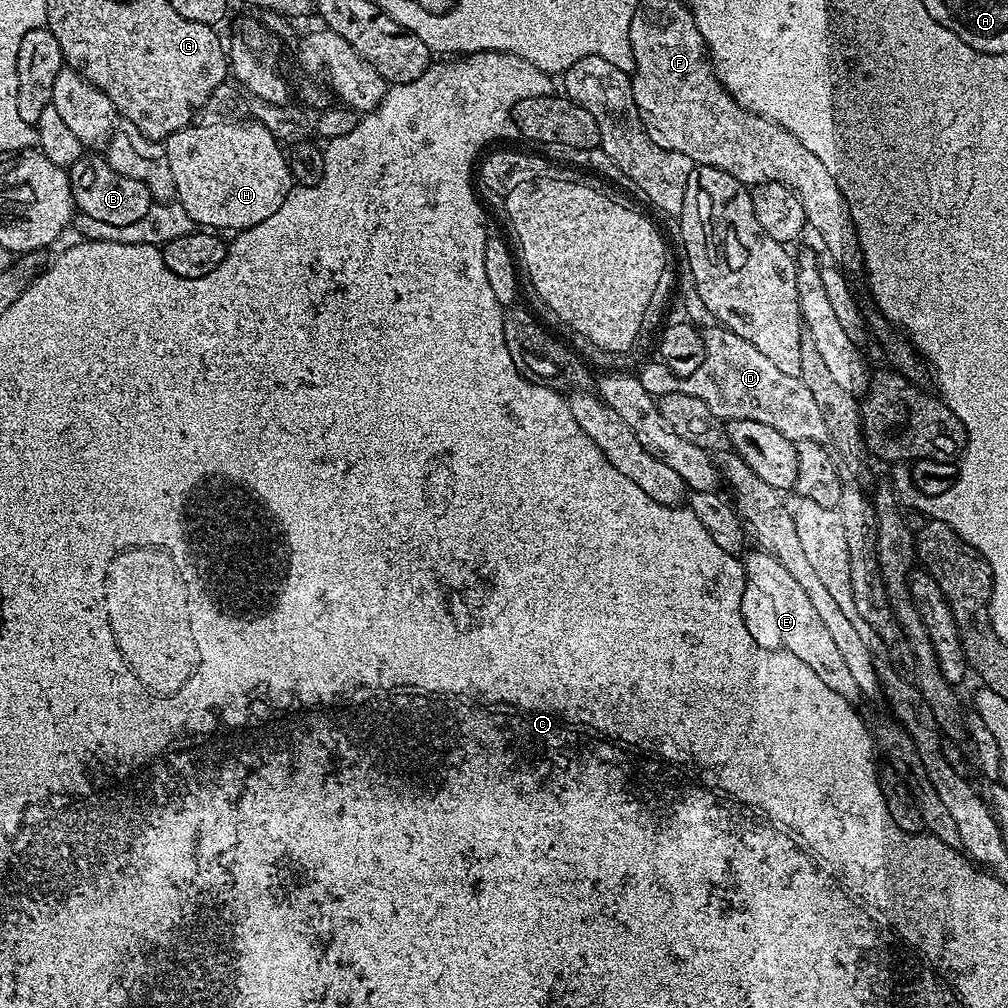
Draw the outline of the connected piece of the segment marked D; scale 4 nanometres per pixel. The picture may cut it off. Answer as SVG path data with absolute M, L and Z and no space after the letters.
M723 326L704 328L704 357L694 374L683 377L682 390L694 398L702 398L717 421L753 420L774 426L778 434L786 434L793 442L805 440L824 444L828 440L826 421L814 403L814 394L806 390L799 376L782 374L762 350L750 346L738 334Z

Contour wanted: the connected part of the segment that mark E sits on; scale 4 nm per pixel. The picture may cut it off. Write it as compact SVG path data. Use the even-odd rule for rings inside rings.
M759 548L749 549L743 557L744 592L740 612L751 638L763 649L774 649L794 654L810 667L830 690L848 693L848 696L860 696L862 690L856 685L858 676L846 667L838 646L830 635L830 630L822 623L806 591L801 588L788 568L774 555Z

